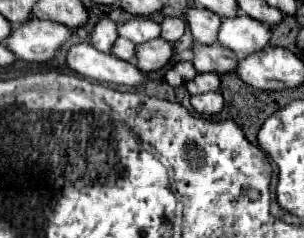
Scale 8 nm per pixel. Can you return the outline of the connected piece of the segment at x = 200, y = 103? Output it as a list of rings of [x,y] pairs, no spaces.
[[[208,92],[202,96],[192,96],[190,102],[198,114],[208,114],[208,116],[218,114],[224,108],[224,98],[220,96],[220,92]]]

